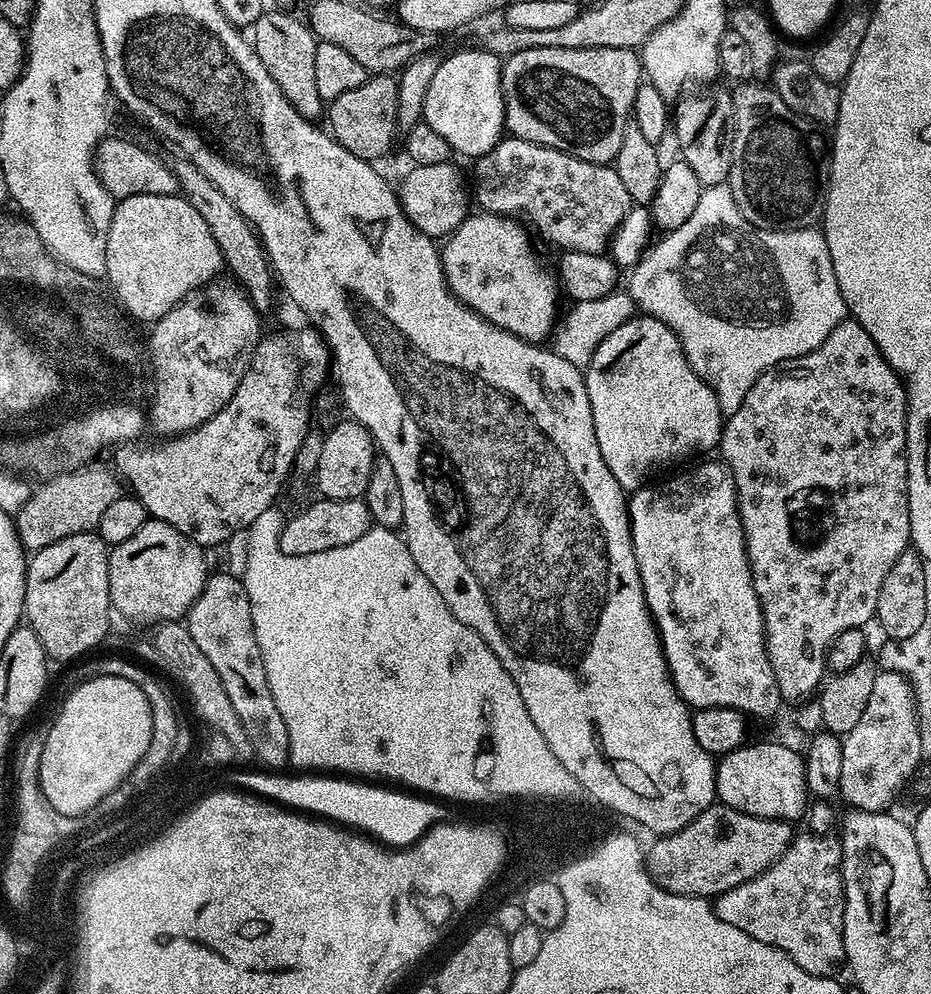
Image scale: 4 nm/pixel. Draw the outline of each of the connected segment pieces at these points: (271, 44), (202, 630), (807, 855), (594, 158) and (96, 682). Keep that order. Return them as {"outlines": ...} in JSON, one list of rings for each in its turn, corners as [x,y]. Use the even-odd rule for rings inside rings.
{"outlines":[[[[263,11],[252,25],[250,42],[266,72],[278,86],[283,96],[303,117],[314,120],[323,113],[324,101],[318,94],[314,75],[314,50],[318,43],[305,21],[284,12]]],[[[227,570],[213,571],[204,584],[202,594],[198,594],[192,603],[186,625],[195,645],[210,658],[231,705],[237,710],[253,746],[255,759],[261,760],[268,770],[287,769],[290,764],[290,734],[278,710],[278,702],[274,702],[274,694],[270,694],[270,682],[266,682],[262,650],[258,650],[258,638],[254,634],[250,614],[250,598],[244,589],[243,579]]],[[[797,835],[792,843],[788,845],[788,849],[780,855],[778,862],[774,862],[762,874],[758,874],[754,878],[750,878],[750,882],[742,882],[738,886],[734,886],[730,890],[726,890],[722,895],[715,897],[714,907],[716,917],[722,922],[730,922],[730,926],[738,926],[738,930],[742,930],[746,934],[750,934],[750,938],[758,938],[758,942],[766,942],[771,948],[777,948],[785,952],[794,962],[798,962],[798,966],[802,966],[802,970],[806,970],[815,976],[831,976],[837,975],[836,971],[842,968],[845,963],[844,959],[844,875],[840,867],[842,866],[842,850],[840,849],[839,839],[835,835],[813,835],[806,836]]],[[[630,48],[590,50],[522,50],[503,61],[500,85],[504,95],[504,126],[513,137],[564,151],[586,162],[611,165],[630,122],[634,94],[642,83],[639,55]]],[[[96,676],[75,686],[77,688],[65,698],[60,713],[51,721],[52,729],[42,752],[40,768],[40,784],[46,801],[58,814],[68,816],[84,815],[125,783],[135,773],[136,763],[142,754],[146,754],[152,737],[150,702],[134,682],[126,682],[126,678]]]]}

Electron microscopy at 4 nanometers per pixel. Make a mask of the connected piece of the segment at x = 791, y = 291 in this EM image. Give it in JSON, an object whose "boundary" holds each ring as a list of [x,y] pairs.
{"boundary":[[[727,183],[714,184],[705,187],[698,198],[698,206],[694,206],[694,214],[682,222],[674,231],[661,235],[661,240],[651,245],[644,255],[630,270],[632,276],[626,285],[626,291],[632,296],[635,307],[643,315],[653,316],[662,322],[666,322],[674,330],[674,334],[682,342],[682,350],[690,362],[692,369],[708,381],[708,385],[716,392],[720,400],[720,410],[730,414],[742,406],[746,394],[760,375],[770,368],[775,368],[784,363],[785,360],[793,360],[799,356],[810,354],[846,319],[846,309],[842,290],[838,290],[838,278],[834,278],[834,262],[830,258],[830,250],[826,246],[826,238],[819,227],[811,228],[786,228],[777,230],[774,228],[759,228],[754,226],[738,210],[734,202],[734,194],[728,189]]]}

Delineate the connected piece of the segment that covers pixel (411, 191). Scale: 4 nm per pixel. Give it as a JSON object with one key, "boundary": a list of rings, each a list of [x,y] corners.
{"boundary":[[[450,162],[431,166],[415,165],[410,174],[398,184],[400,205],[408,220],[419,232],[436,240],[451,235],[470,212],[469,195],[467,198],[464,182],[453,166]]]}

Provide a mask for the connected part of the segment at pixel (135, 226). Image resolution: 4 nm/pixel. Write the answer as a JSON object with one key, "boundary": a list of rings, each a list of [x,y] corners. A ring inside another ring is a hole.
{"boundary":[[[142,194],[121,200],[111,209],[106,234],[106,266],[103,271],[108,275],[107,283],[115,299],[133,321],[155,322],[162,319],[188,293],[217,279],[224,267],[224,255],[220,253],[218,242],[214,242],[214,234],[210,234],[210,226],[202,222],[202,214],[198,214],[198,210],[194,210],[192,203],[183,196]]]}

